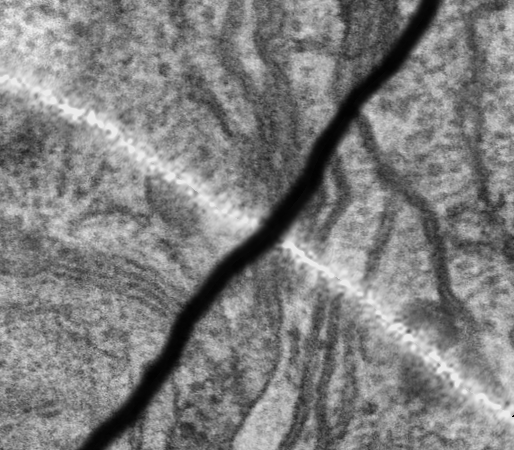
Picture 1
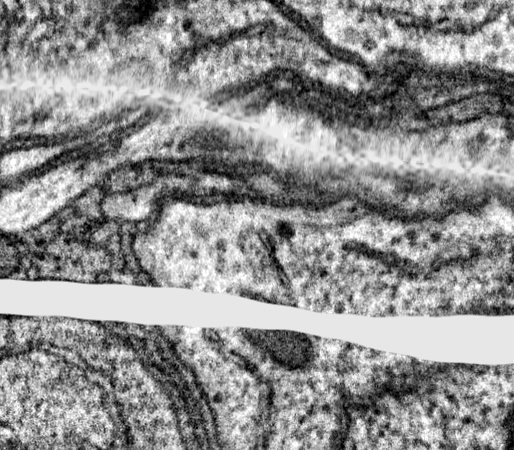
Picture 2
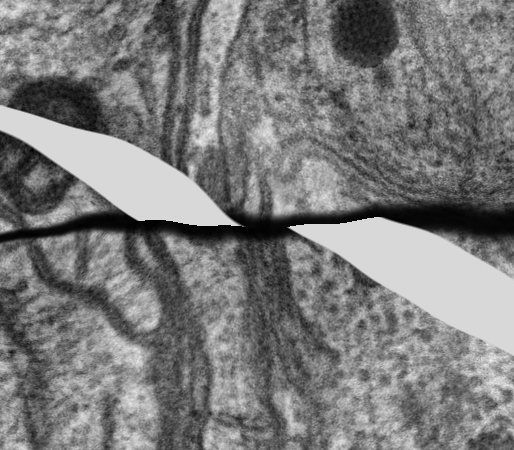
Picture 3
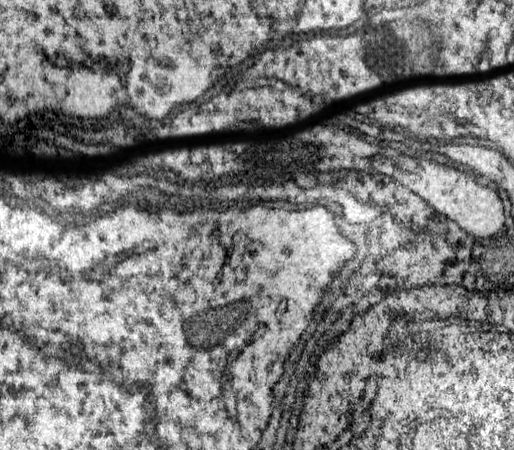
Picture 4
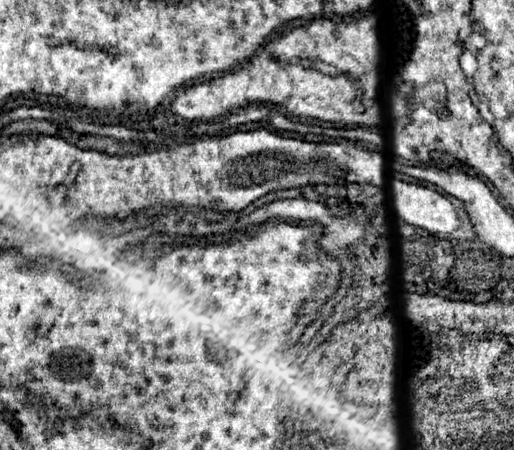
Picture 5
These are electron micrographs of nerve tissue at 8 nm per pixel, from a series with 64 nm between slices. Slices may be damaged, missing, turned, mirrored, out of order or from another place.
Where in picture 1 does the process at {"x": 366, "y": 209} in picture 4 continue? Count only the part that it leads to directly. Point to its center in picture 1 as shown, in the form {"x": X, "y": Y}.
{"x": 232, "y": 308}

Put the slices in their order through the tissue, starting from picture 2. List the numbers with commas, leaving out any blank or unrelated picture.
2, 4, 1, 3, 5

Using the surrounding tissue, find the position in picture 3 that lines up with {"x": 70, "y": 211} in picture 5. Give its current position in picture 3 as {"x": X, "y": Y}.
{"x": 266, "y": 422}

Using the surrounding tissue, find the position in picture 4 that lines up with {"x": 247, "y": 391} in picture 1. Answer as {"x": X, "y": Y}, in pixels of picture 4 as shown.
{"x": 425, "y": 215}

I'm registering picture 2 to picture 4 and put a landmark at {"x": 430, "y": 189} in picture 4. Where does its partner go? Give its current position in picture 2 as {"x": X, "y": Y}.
{"x": 68, "y": 191}

